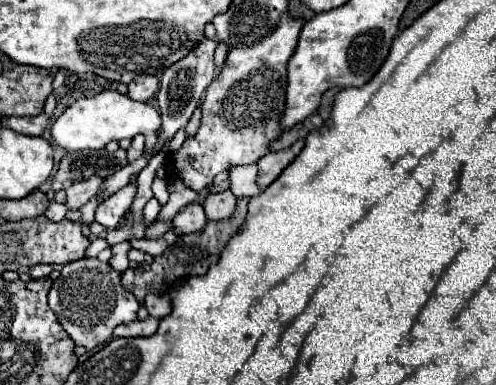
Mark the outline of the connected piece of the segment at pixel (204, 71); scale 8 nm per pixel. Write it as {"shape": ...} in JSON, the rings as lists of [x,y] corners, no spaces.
{"shape":[[[202,38],[200,44],[188,52],[188,56],[184,56],[182,60],[178,60],[170,68],[166,68],[166,72],[160,80],[160,90],[158,90],[158,108],[162,114],[162,134],[158,136],[158,144],[154,146],[152,154],[156,154],[162,148],[162,144],[166,140],[170,140],[174,136],[174,132],[180,130],[190,120],[194,108],[200,104],[200,100],[204,96],[204,90],[216,78],[216,70],[214,70],[214,62],[212,62],[214,50],[216,50],[216,42],[206,42]]]}

